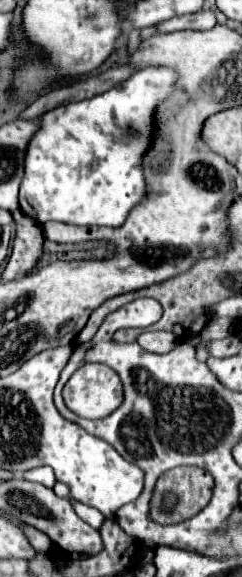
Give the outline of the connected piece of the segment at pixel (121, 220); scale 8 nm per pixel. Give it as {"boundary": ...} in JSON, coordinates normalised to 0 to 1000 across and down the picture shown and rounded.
{"boundary":[[[682,114],[657,118],[591,118],[558,125],[517,142],[471,149],[459,156],[322,177],[298,177],[244,184],[236,191],[211,191],[202,198],[169,201],[169,222],[161,229],[128,239],[120,256],[112,256],[112,274],[103,274],[103,308],[87,315],[87,333],[79,333],[79,354],[95,371],[120,378],[153,381],[161,388],[186,388],[202,381],[219,385],[269,385],[293,392],[450,392],[450,395],[492,395],[517,388],[517,378],[541,371],[541,364],[591,350],[607,340],[607,322],[599,322],[599,302],[591,302],[591,270],[616,263],[616,253],[632,253],[632,229],[649,225],[649,187],[682,170],[707,170],[715,156],[731,146],[731,125],[698,121]]]}

